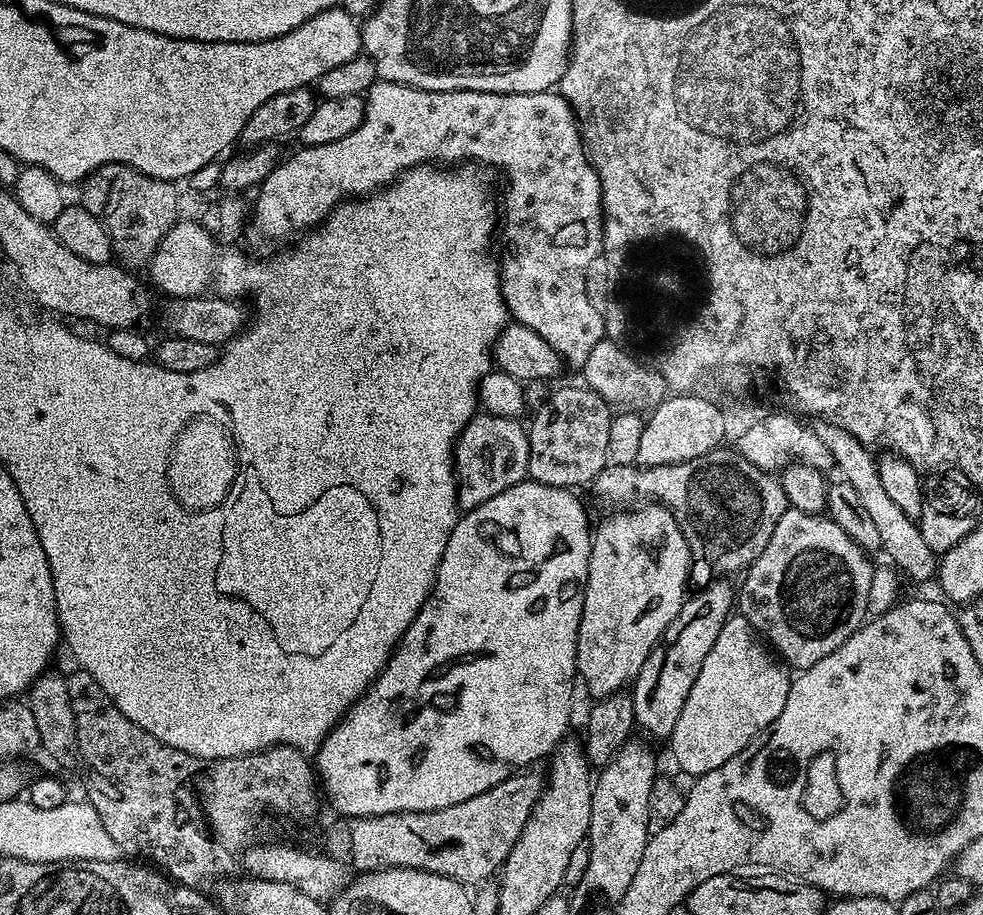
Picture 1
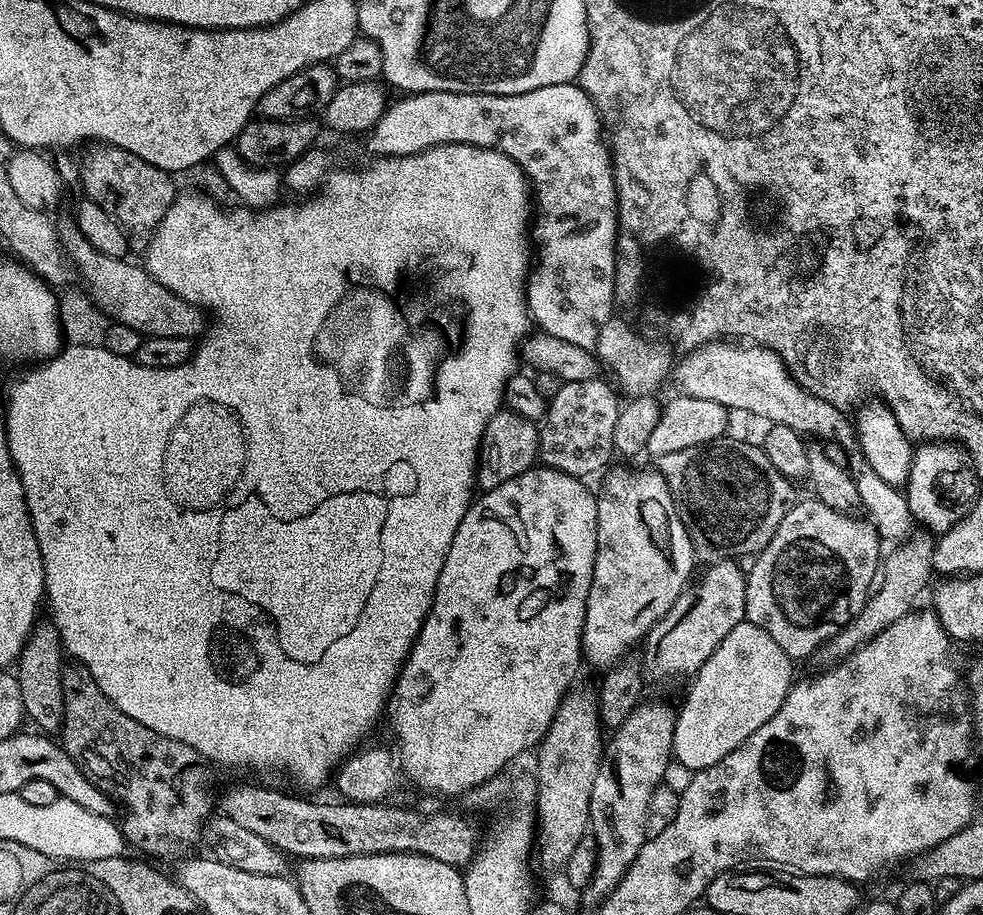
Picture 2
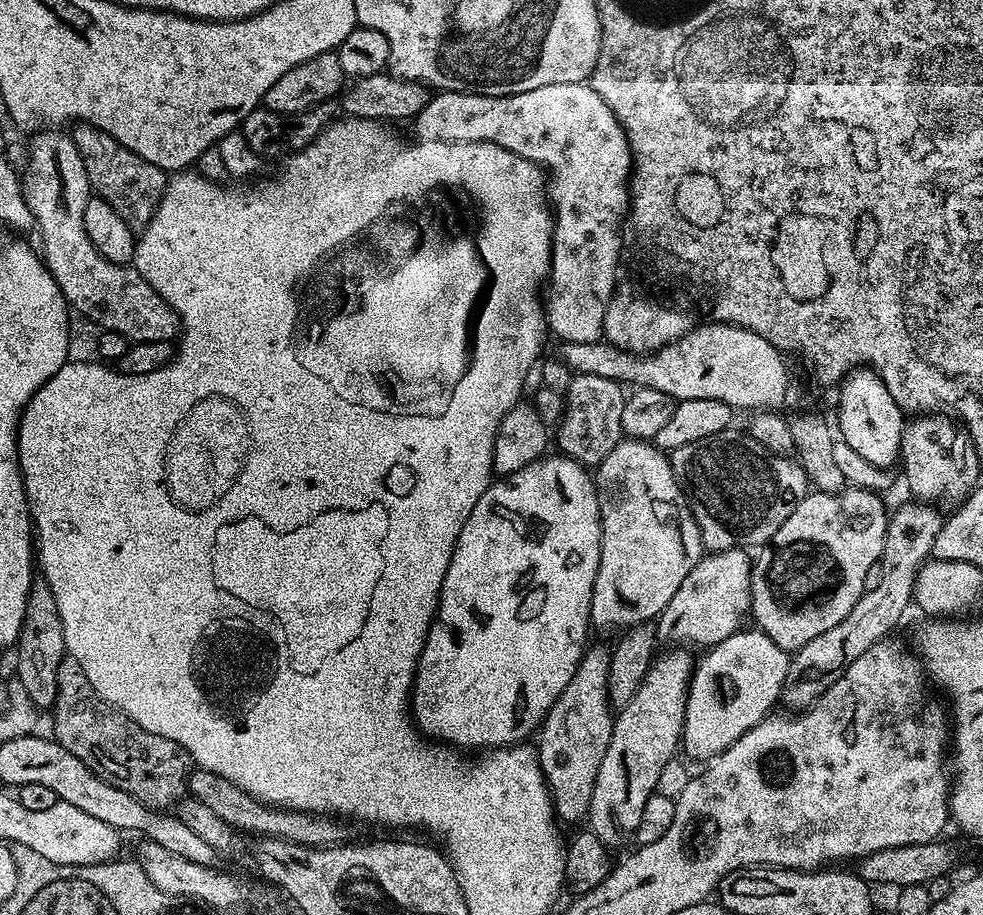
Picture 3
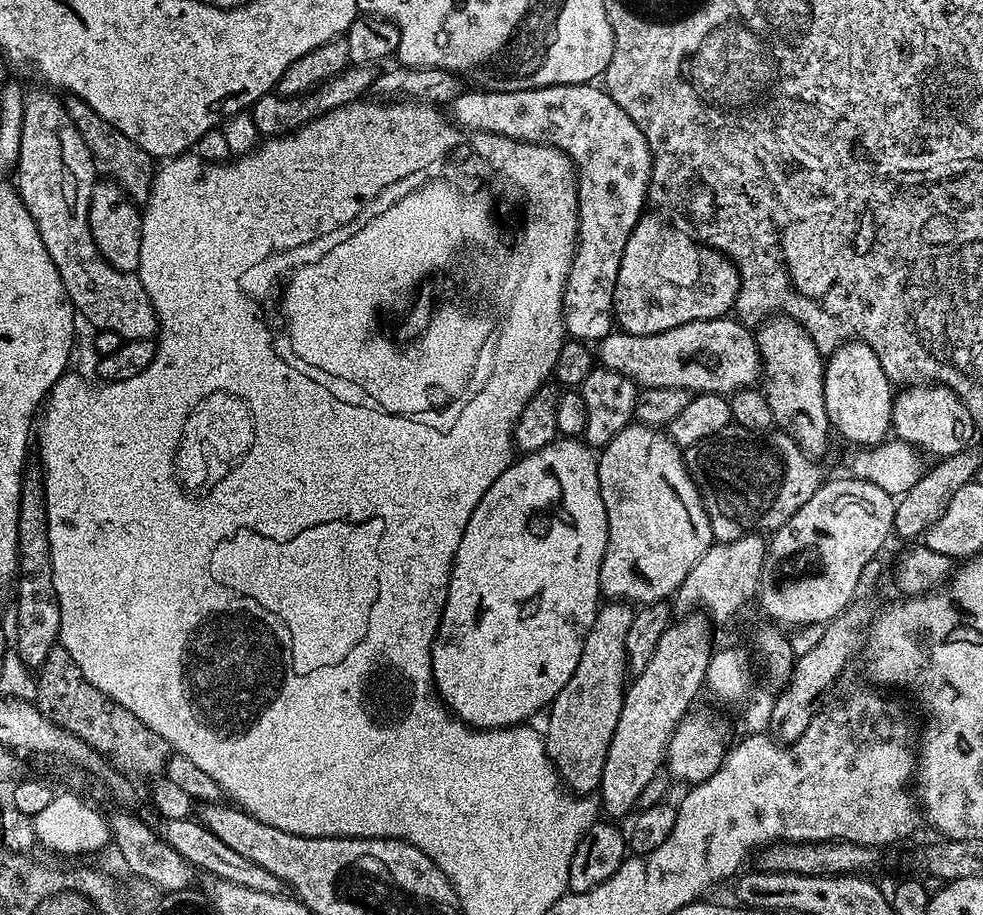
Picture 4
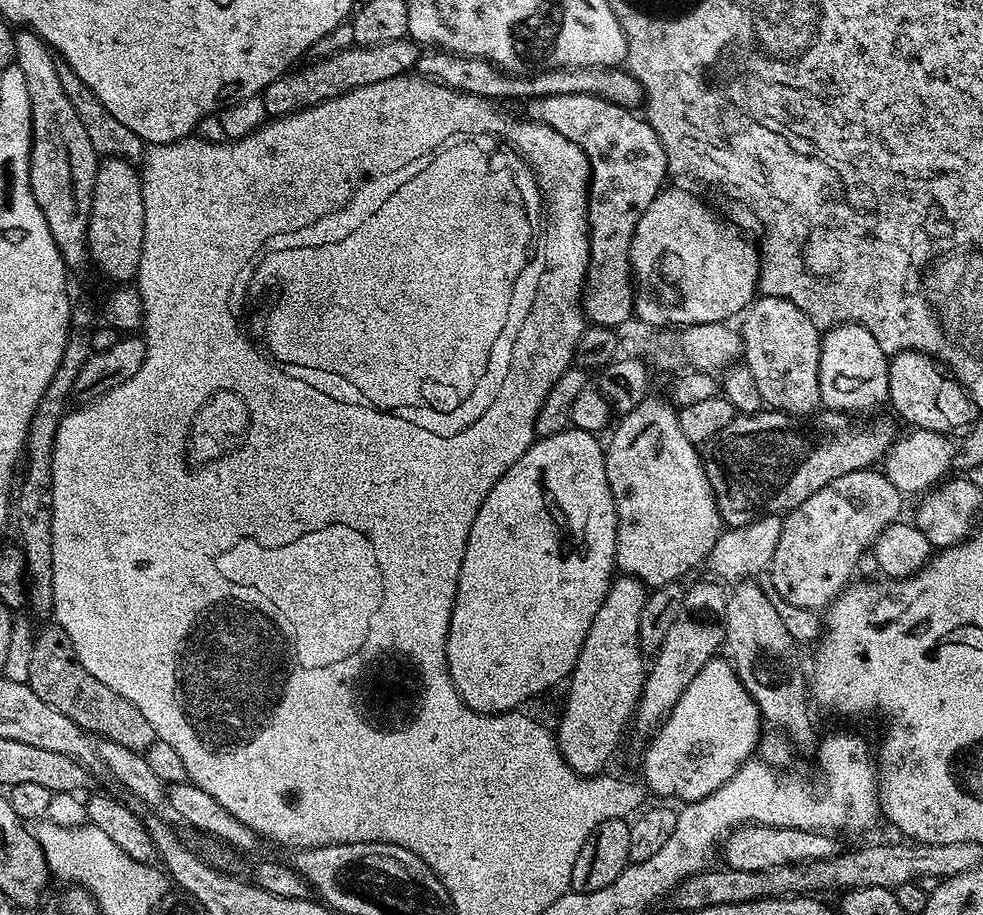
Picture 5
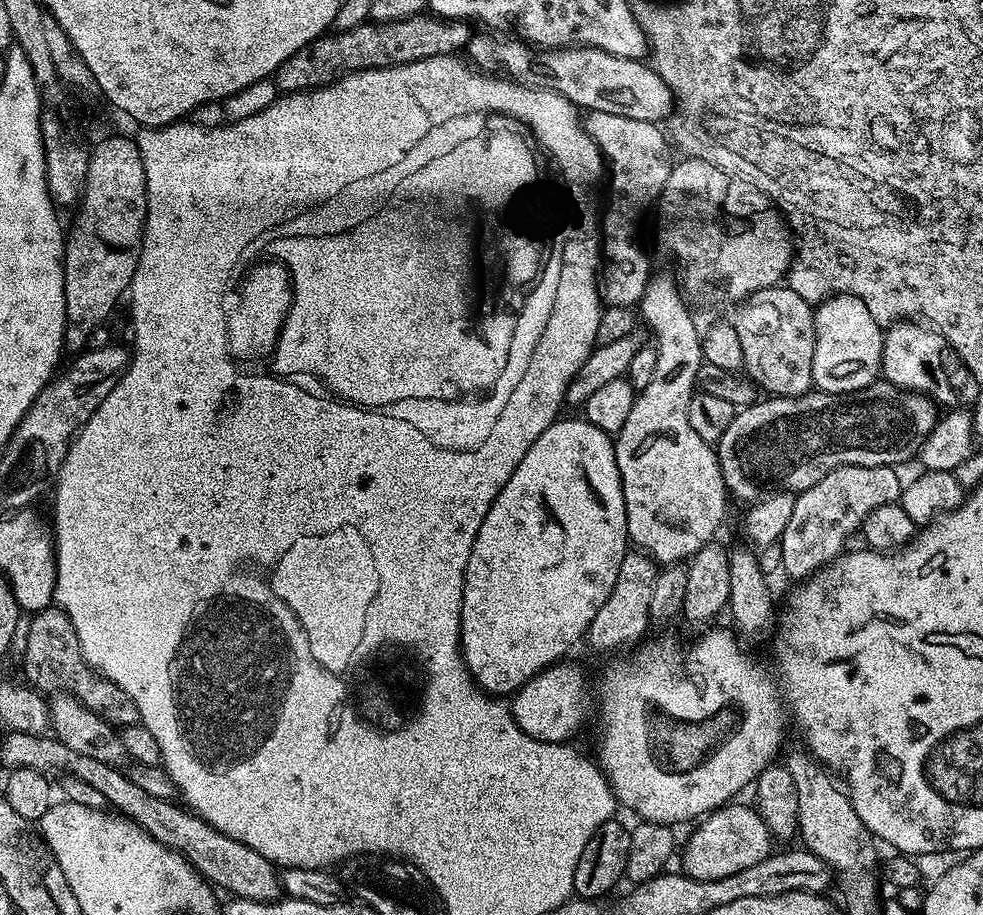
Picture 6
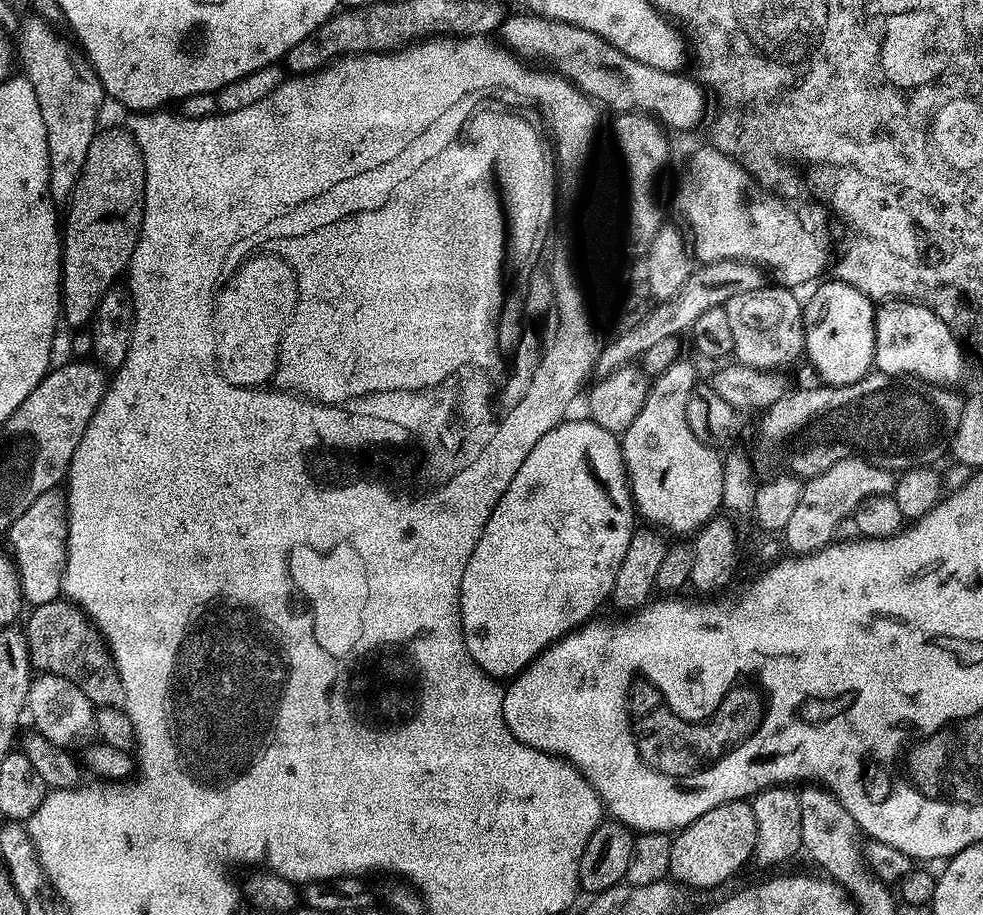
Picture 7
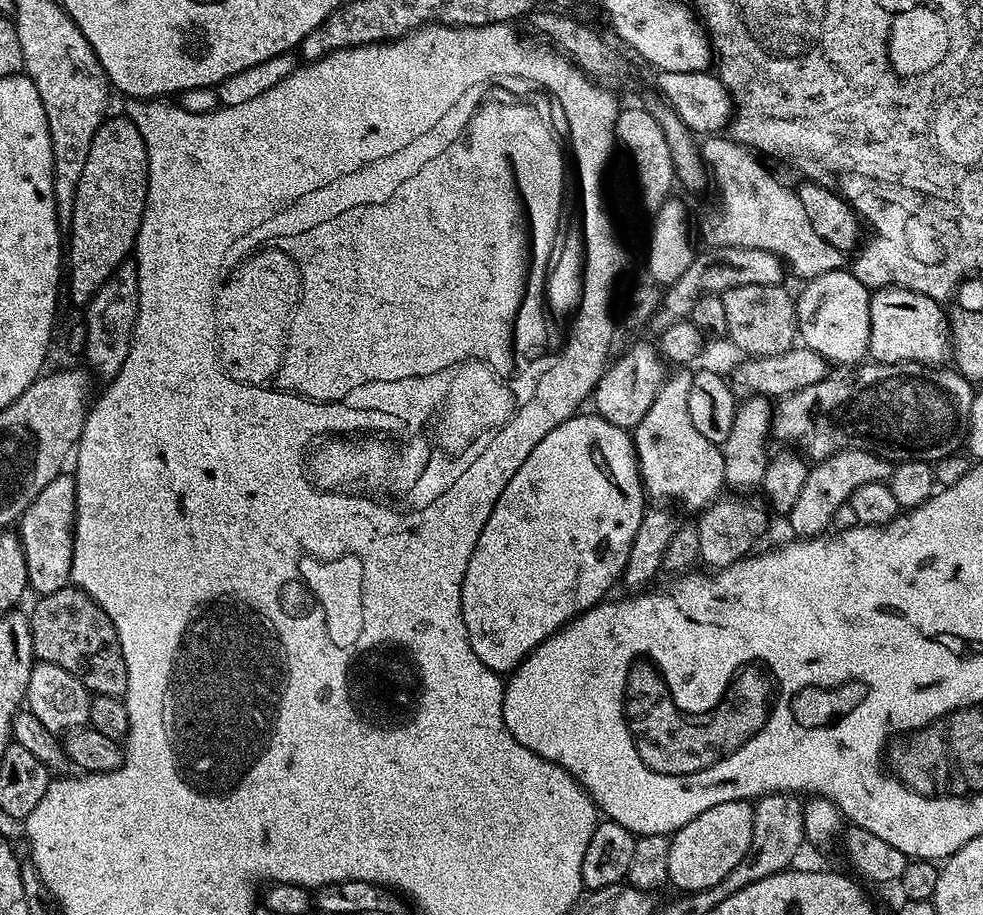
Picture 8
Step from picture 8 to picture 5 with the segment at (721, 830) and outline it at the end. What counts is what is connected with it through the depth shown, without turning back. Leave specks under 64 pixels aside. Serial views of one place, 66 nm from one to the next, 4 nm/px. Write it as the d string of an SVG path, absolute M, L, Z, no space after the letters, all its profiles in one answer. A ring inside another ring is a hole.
M741 824L722 841L723 863L734 870L770 870L783 864L806 864L810 860L833 860L842 852L842 846L827 832L807 832L797 828L776 828L765 824Z

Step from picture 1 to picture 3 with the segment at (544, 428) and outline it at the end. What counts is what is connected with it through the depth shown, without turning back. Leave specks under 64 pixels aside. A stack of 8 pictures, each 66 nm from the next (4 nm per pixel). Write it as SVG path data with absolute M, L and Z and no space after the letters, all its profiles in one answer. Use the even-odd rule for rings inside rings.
M578 374L573 377L565 393L564 413L557 425L554 442L563 455L588 468L595 468L623 439L621 430L622 408L614 402L615 381L597 375Z

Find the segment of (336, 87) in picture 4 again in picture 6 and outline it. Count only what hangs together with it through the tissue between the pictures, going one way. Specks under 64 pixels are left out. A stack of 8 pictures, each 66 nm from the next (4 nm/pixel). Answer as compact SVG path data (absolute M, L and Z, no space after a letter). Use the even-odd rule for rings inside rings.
M421 14L387 26L373 26L365 22L354 26L354 30L333 31L312 41L307 48L290 54L290 58L286 58L286 62L282 62L274 73L276 87L284 94L309 92L312 88L324 88L335 80L341 80L348 72L360 72L364 68L390 68L418 62L422 58L451 56L467 45L470 39L468 28L463 20L441 20L432 14Z

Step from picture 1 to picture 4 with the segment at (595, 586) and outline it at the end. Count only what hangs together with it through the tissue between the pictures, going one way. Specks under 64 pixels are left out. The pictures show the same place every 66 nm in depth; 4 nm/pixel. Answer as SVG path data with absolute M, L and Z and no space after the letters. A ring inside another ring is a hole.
M631 422L602 448L596 469L608 519L608 545L600 571L601 593L609 601L631 602L636 606L668 600L682 586L686 574L694 570L694 562L698 562L698 558L702 558L702 554L706 554L706 550L714 542L703 495L699 488L693 486L694 481L684 465L680 445L672 441L667 431ZM688 487L687 508L683 498L676 493L676 488Z

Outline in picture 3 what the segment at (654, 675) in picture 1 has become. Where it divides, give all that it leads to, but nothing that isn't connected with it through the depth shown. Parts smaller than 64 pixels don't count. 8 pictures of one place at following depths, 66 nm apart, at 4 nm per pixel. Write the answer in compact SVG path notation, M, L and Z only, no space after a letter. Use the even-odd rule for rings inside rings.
M731 548L725 552L708 552L693 563L690 574L682 578L682 586L674 598L660 611L655 621L656 638L664 646L691 646L707 650L718 642L741 631L740 624L752 606L753 561L745 549Z

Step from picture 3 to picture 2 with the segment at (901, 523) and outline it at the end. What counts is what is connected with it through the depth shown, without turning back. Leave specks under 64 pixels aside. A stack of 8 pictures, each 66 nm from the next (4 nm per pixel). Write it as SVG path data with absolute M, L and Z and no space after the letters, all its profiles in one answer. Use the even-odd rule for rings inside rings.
M920 530L903 541L892 553L885 555L882 560L882 579L875 585L868 601L862 606L857 616L843 628L834 638L830 638L814 654L817 669L827 670L847 658L853 656L863 644L869 644L886 626L894 626L898 618L917 607L916 599L929 587L928 579L934 576L932 570L932 550L934 540L927 531Z

